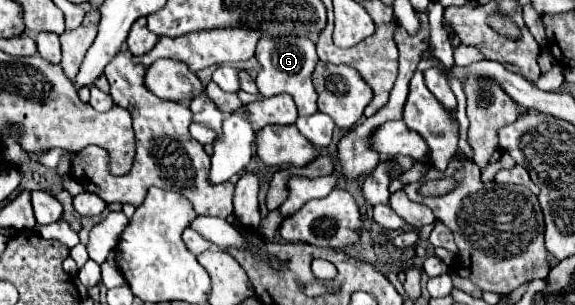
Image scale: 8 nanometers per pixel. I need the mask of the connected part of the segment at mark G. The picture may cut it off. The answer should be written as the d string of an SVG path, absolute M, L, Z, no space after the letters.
M260 38L256 48L256 58L262 66L262 70L256 76L256 86L262 96L272 96L272 82L276 94L290 94L298 106L298 116L310 116L316 114L316 90L312 86L312 72L318 62L316 46L310 38Z

